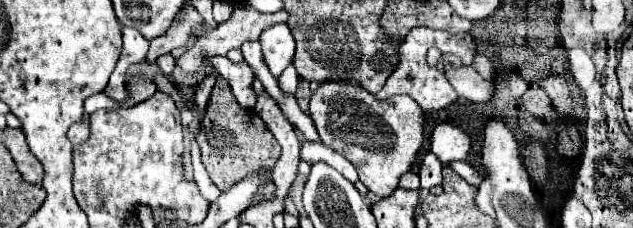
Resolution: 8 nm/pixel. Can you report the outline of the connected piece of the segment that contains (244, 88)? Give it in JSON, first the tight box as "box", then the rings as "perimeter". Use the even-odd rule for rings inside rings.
{"box":[210,57,256,109],"perimeter":[[[210,57],[210,65],[230,83],[234,97],[244,109],[256,105],[256,93],[252,89],[256,75],[246,63],[232,63],[228,57]]]}

